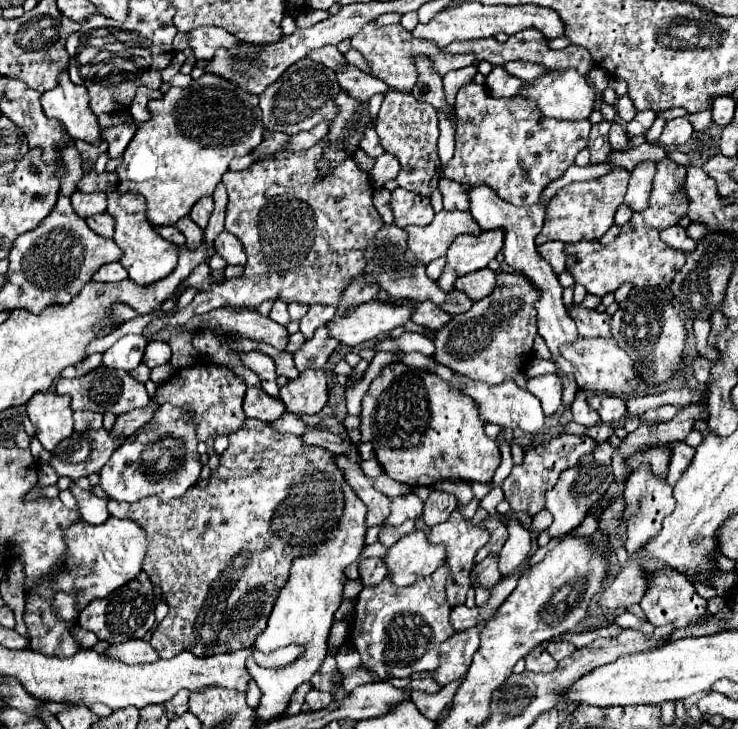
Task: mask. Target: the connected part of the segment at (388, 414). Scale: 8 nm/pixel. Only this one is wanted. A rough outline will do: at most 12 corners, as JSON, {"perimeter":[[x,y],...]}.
{"perimeter":[[384,365],[362,441],[406,485],[490,481],[500,451],[474,399]]}

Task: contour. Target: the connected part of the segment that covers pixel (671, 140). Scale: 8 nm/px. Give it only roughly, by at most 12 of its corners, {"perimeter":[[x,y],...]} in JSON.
{"perimeter":[[686,117],[664,125],[660,141],[670,145],[686,143],[692,125]]}

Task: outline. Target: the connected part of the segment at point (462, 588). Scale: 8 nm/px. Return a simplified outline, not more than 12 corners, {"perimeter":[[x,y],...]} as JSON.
{"perimeter":[[458,505],[448,521],[428,531],[446,545],[452,607],[466,601],[474,555],[490,533],[468,521]]}

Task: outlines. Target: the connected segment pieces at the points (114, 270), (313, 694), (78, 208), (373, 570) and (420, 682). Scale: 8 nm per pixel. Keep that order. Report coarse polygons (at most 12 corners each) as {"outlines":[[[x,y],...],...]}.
{"outlines":[[[108,263],[94,275],[98,283],[118,283],[128,279],[120,263]],[[316,689],[306,695],[306,703],[312,711],[330,705],[330,693]],[[74,191],[72,207],[82,219],[106,211],[106,193]],[[360,559],[360,579],[376,585],[388,573],[384,559]],[[428,678],[412,680],[405,689],[429,694],[441,688]]]}

